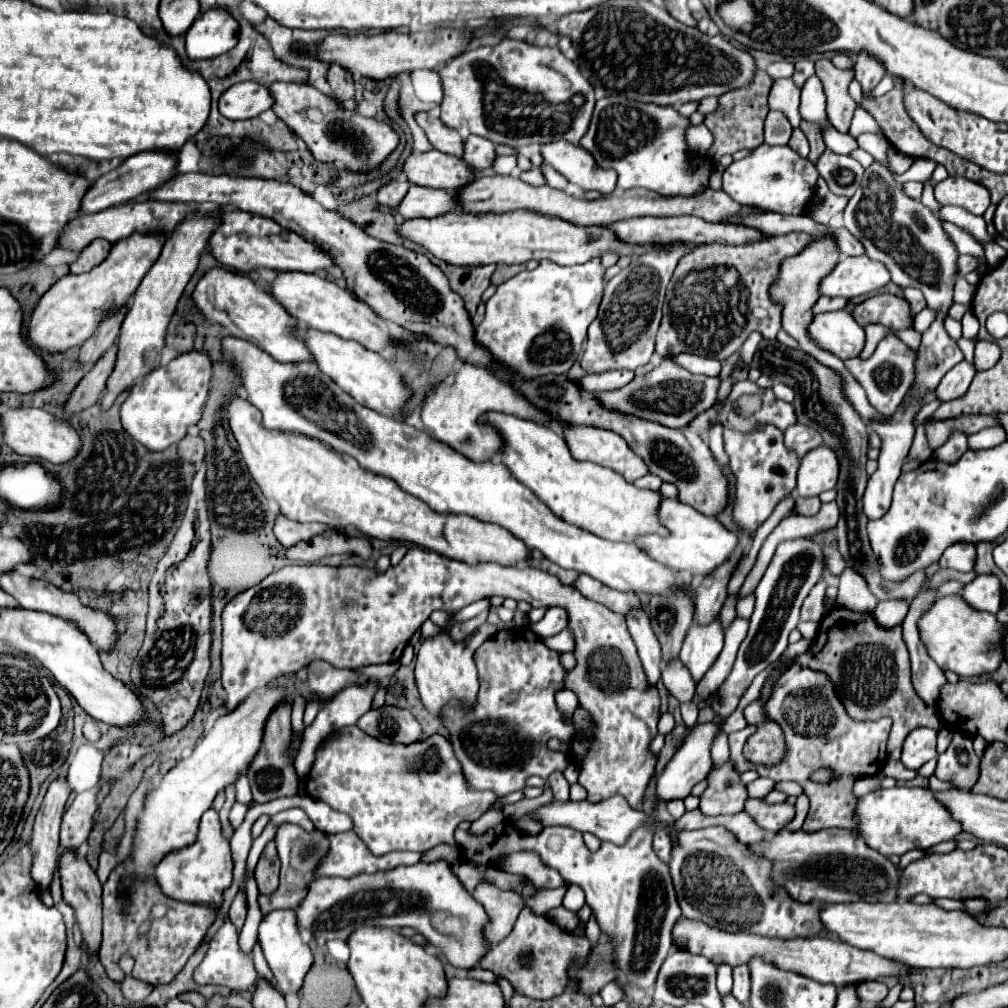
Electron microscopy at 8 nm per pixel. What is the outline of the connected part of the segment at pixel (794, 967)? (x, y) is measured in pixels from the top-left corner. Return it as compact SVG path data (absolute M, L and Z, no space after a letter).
M679 918L675 924L675 944L683 950L691 950L691 954L703 954L705 958L711 958L711 962L739 966L749 964L751 958L761 958L763 962L771 962L773 966L779 966L783 970L791 970L795 974L801 974L805 978L811 978L821 984L833 984L837 988L859 984L865 980L877 980L879 976L907 976L907 966L895 960L879 958L873 952L867 950L855 950L853 946L847 946L845 942L839 942L829 936L815 936L815 938L763 938L759 934L731 934L723 930L715 930L703 922L691 922L689 918Z

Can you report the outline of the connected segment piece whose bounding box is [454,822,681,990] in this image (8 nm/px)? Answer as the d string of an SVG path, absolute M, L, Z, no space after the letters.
M509 822L499 826L501 830L489 840L457 828L454 837L463 848L463 858L473 864L495 864L509 852L535 850L547 866L561 872L563 880L585 890L587 904L593 908L601 932L611 938L611 944L615 946L615 966L619 966L619 976L625 976L629 986L643 990L653 988L657 972L673 946L671 928L681 916L669 874L669 862L663 862L653 852L653 830L641 826L641 830L631 834L623 846L603 842L597 852L589 852L583 846L581 834L571 828L545 828L537 836L527 836L515 830Z

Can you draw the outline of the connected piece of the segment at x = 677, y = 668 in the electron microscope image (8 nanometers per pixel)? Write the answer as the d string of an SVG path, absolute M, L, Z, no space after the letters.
M675 656L671 662L663 666L663 676L661 676L663 686L673 694L679 702L689 702L693 700L695 694L695 682L689 674L687 668L683 668L679 656Z

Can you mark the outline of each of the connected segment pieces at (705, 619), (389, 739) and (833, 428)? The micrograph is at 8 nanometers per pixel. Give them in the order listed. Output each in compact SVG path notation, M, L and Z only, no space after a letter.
M721 566L711 578L699 578L695 586L695 622L709 624L721 610L727 598L727 584L731 578L731 566Z
M395 706L369 710L365 716L361 716L357 726L365 734L377 736L381 742L387 744L411 744L421 740L421 732L423 732L411 712Z
M761 340L759 348L753 358L753 366L759 368L763 374L771 376L775 382L783 382L795 390L795 416L799 424L807 424L815 428L823 436L823 444L831 446L839 458L841 464L841 474L839 474L839 484L837 484L837 504L841 510L841 520L835 528L837 540L839 540L839 552L845 558L847 566L853 568L857 574L863 574L869 590L879 598L879 600L905 600L911 602L925 586L935 588L931 580L925 578L923 572L915 572L911 578L907 578L901 584L887 582L879 574L879 562L875 562L875 554L869 546L867 538L867 518L863 514L863 492L867 486L867 472L865 472L865 462L867 462L867 424L859 418L859 414L853 410L853 406L845 400L843 390L841 390L841 378L833 372L827 370L823 364L819 364L815 358L809 354L803 354L803 350L793 350L777 340Z

